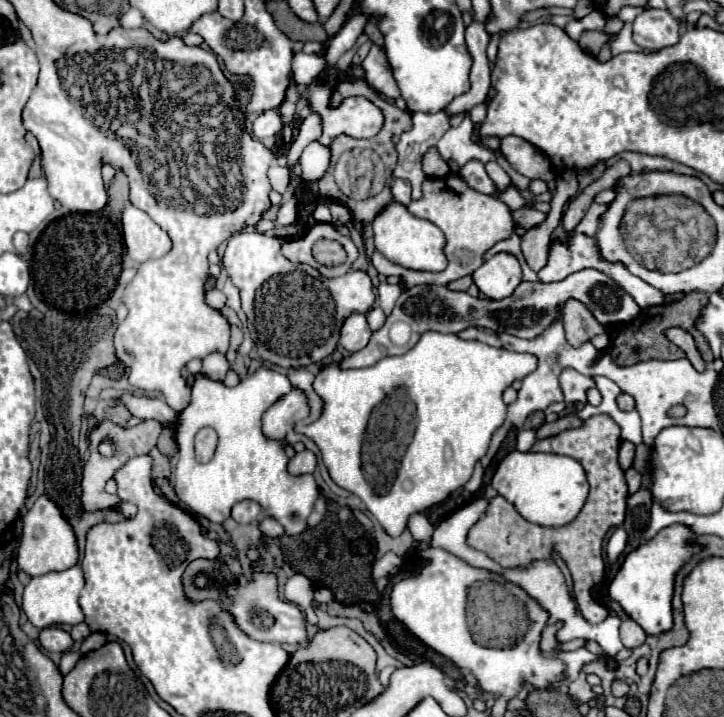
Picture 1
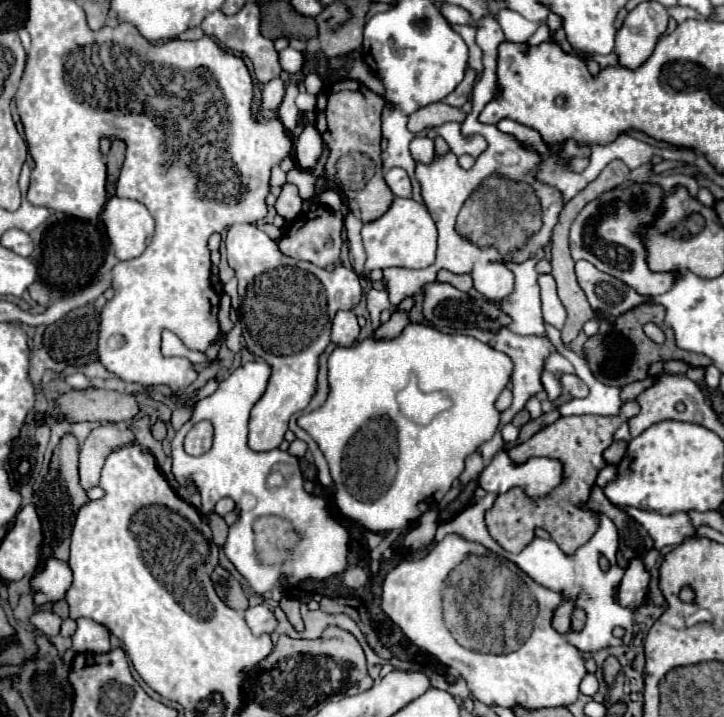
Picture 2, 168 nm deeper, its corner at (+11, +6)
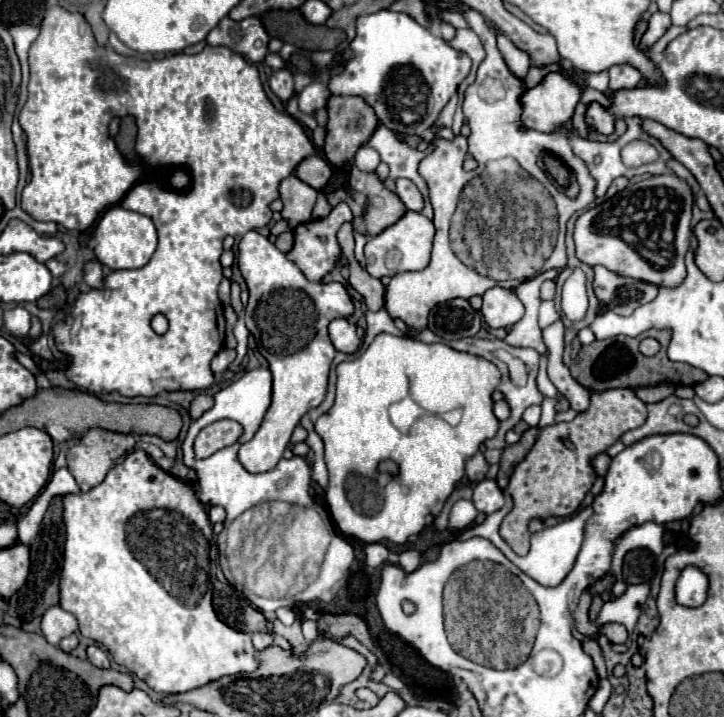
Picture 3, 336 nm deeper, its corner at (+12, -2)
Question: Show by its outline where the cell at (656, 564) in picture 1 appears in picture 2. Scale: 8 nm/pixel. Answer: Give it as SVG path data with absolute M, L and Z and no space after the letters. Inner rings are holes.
M633 558L621 582L621 592L619 592L621 604L629 608L637 608L637 602L643 602L645 598L647 584L649 584L649 572L645 570L639 558Z

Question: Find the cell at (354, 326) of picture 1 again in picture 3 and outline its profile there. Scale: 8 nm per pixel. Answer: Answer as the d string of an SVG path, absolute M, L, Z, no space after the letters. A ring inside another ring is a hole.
M338 318L338 320L330 322L328 332L330 332L330 340L332 340L332 344L338 352L354 354L360 348L360 338L356 334L356 324L352 324L350 320Z

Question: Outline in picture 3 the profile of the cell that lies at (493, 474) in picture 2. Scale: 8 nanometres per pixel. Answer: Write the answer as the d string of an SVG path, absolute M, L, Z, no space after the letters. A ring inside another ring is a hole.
M484 478L482 482L476 484L474 488L474 498L472 502L476 504L476 510L482 514L492 514L498 508L504 506L504 492L498 488L496 480Z

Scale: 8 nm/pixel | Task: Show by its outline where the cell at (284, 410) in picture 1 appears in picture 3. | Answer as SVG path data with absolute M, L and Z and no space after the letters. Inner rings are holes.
M256 230L240 238L236 262L250 292L246 326L256 338L260 354L268 360L274 376L272 404L254 438L240 446L238 458L248 472L268 472L282 458L300 418L324 400L330 362L336 354L326 330L334 318L348 318L354 312L354 302L348 288L340 282L306 280L300 268L286 260L284 254Z

